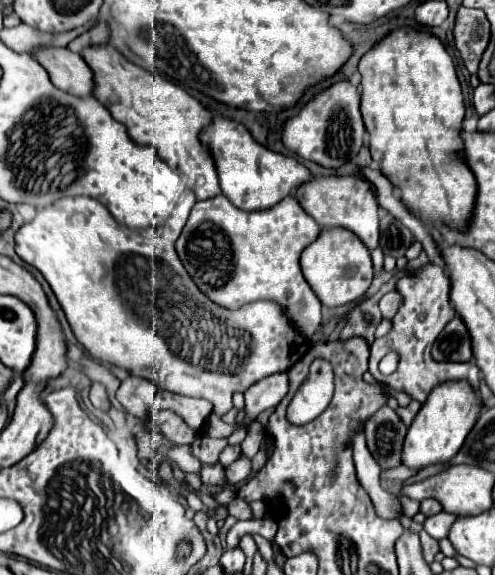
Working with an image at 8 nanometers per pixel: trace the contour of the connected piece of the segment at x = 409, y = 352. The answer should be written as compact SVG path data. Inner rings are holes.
M433 262L417 268L413 274L407 274L407 276L399 278L397 284L395 284L395 290L401 294L403 304L399 306L397 314L391 320L393 326L391 326L389 334L375 340L373 346L371 346L369 372L379 382L385 382L395 390L405 390L417 402L425 402L429 392L437 384L447 382L447 380L467 380L475 390L479 388L479 368L473 362L467 362L467 364L443 364L443 362L435 362L431 358L431 347L437 339L437 334L455 316L455 310L453 310L453 306L449 302L449 284L451 282L449 282L447 272L441 268L441 264L433 264ZM389 350L397 350L401 354L401 362L399 362L399 368L397 368L395 374L383 376L377 370L377 364Z

